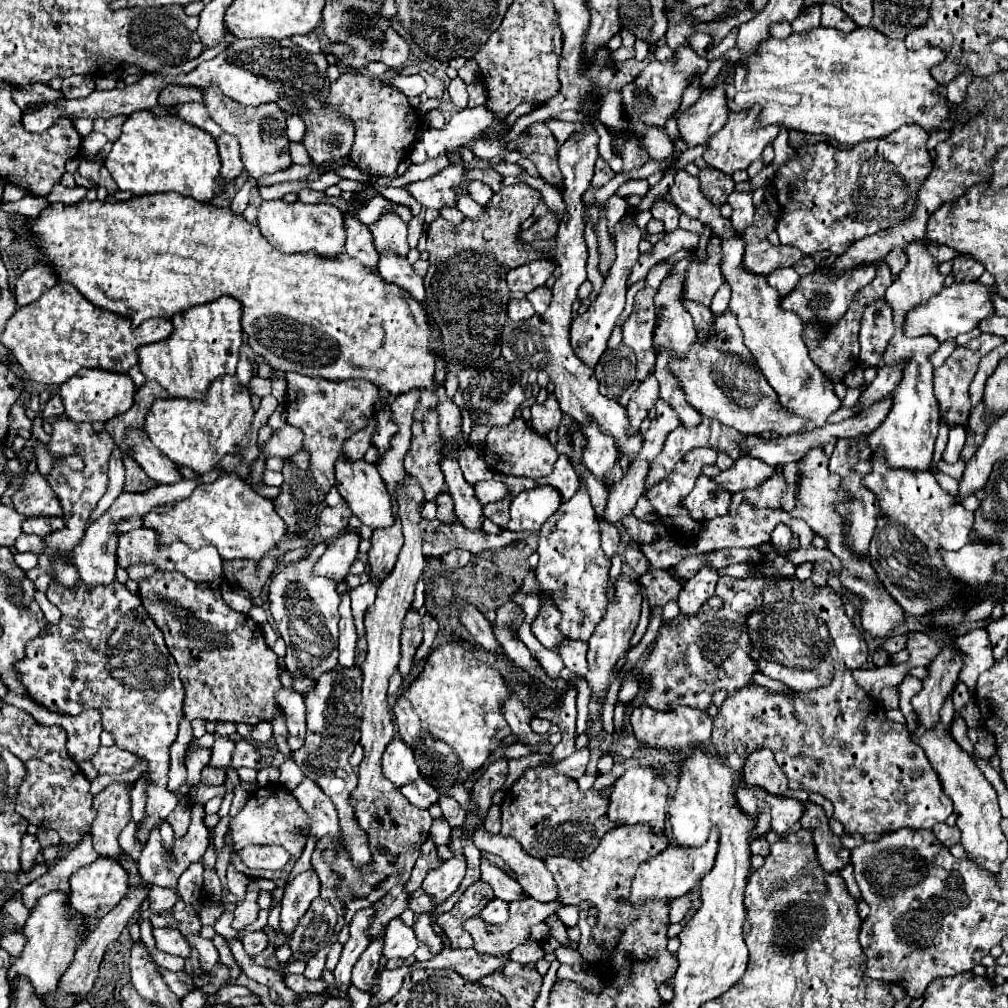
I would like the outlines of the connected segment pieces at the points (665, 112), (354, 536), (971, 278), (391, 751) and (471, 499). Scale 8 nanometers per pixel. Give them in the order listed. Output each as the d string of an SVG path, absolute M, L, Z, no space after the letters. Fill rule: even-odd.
M681 48L681 52L677 52L677 56L673 56L671 62L665 62L665 64L651 62L637 76L637 80L631 86L625 86L621 90L623 100L625 100L625 110L629 112L629 116L633 116L633 120L641 120L641 122L649 122L653 126L661 126L669 116L673 116L677 106L681 104L683 92L693 82L693 78L701 76L707 68L709 68L709 62L701 56L697 56L693 52L693 48Z
M345 530L343 534L339 534L315 564L313 574L333 578L335 582L341 584L359 554L359 542L361 542L361 534L355 530Z
M957 254L951 262L953 262L955 282L975 282L985 272L985 268L981 268L981 264L977 264L971 256L965 256L965 254Z
M393 738L389 742L389 748L385 748L383 768L385 768L385 778L397 784L397 788L419 778L415 754L401 738Z
M441 448L441 470L443 470L445 484L449 494L455 502L455 516L465 528L481 528L483 522L483 504L474 495L474 490L463 478L459 462L449 454L449 450Z

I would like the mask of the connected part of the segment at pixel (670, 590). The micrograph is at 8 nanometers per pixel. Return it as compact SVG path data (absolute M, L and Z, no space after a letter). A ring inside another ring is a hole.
M654 570L638 578L638 582L645 584L645 594L649 598L649 606L665 606L667 602L676 600L682 589L666 570Z

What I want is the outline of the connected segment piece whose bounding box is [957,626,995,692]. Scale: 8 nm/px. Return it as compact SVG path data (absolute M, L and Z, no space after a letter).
M981 626L963 636L957 636L957 646L963 652L969 652L969 660L965 660L965 668L961 668L961 682L965 682L969 690L975 692L975 682L979 674L983 674L995 662L987 628Z

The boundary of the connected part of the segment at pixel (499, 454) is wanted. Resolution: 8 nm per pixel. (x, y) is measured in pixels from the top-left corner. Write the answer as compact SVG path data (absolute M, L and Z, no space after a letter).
M515 418L513 424L505 428L491 428L483 448L483 458L491 466L491 470L505 476L525 476L533 480L549 476L557 456L559 454L549 444L549 440L545 436L537 436L537 432L533 432L533 428L527 426L523 418Z

